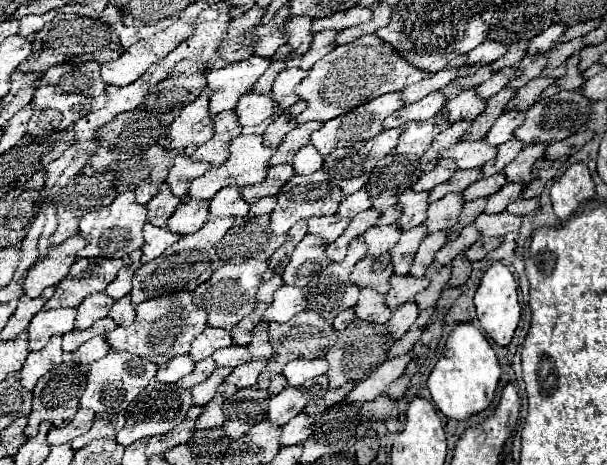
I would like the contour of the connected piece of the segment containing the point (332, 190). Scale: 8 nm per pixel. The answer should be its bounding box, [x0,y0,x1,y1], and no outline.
[270,168,346,236]

